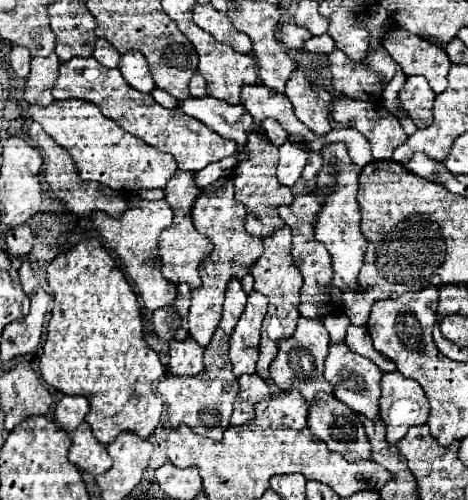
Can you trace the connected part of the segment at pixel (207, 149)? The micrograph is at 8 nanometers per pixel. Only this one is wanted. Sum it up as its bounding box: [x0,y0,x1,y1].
[52,58,238,172]

